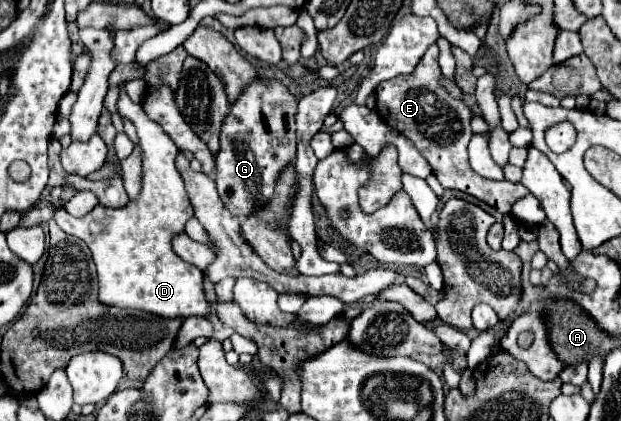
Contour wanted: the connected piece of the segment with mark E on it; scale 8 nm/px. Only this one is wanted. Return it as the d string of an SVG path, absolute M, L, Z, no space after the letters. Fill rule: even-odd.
M433 44L409 76L397 76L393 80L381 82L375 88L377 94L377 112L379 116L401 134L405 134L411 142L415 142L417 150L427 158L433 168L433 174L443 184L443 188L461 190L471 194L501 214L509 214L513 202L523 198L529 190L525 186L509 182L509 180L485 180L475 174L469 166L467 158L467 144L473 136L471 132L471 110L463 104L453 100L445 88L439 84L441 68L439 68L439 46Z

